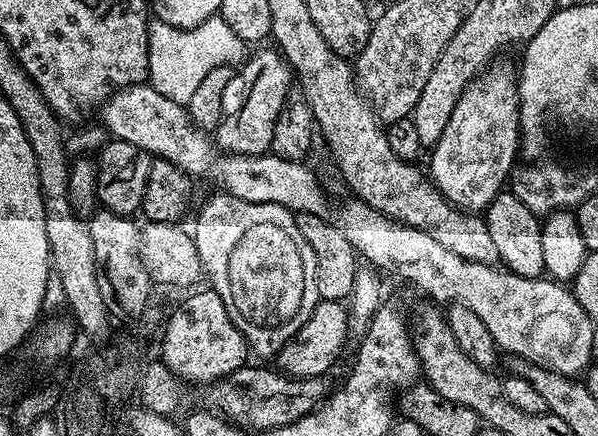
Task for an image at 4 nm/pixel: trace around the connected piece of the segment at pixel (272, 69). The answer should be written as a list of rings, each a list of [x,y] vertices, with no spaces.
[[[271,51],[258,53],[252,61],[249,59],[243,65],[245,74],[256,76],[256,81],[249,86],[244,101],[233,112],[231,109],[214,129],[215,147],[225,153],[263,156],[271,149],[274,122],[278,122],[278,114],[282,114],[284,105],[290,99],[290,93],[293,91],[291,90],[292,84],[294,88],[294,73],[291,64],[279,51]]]

